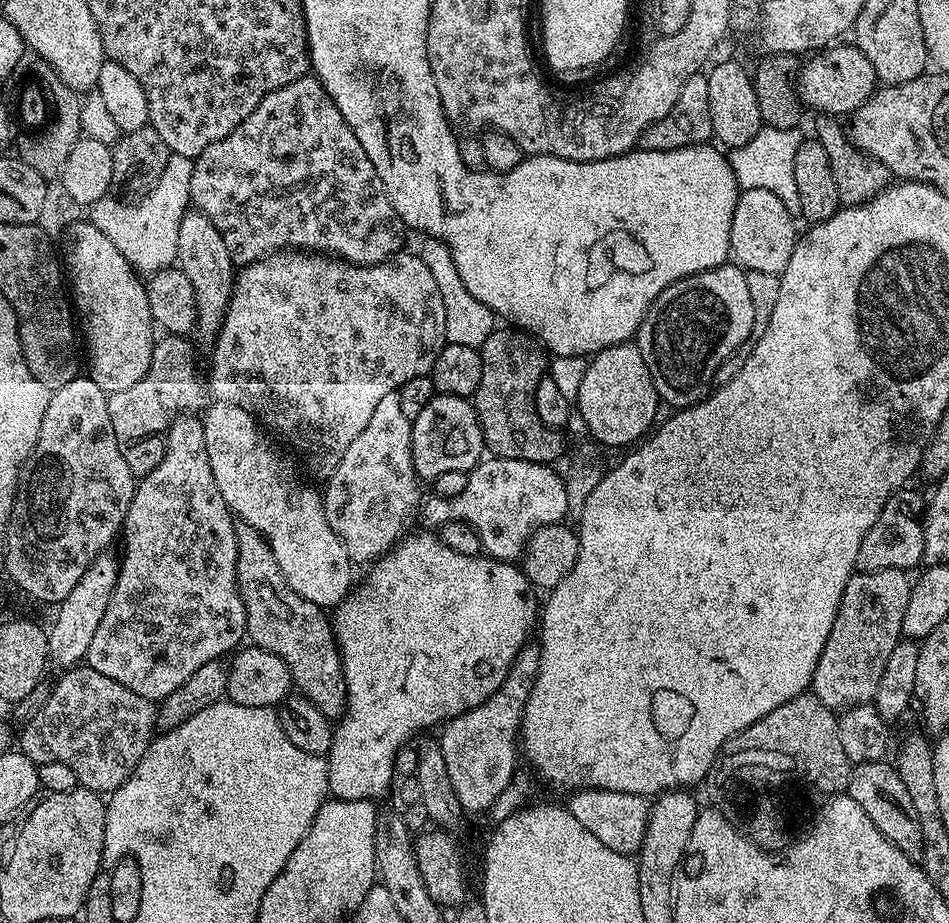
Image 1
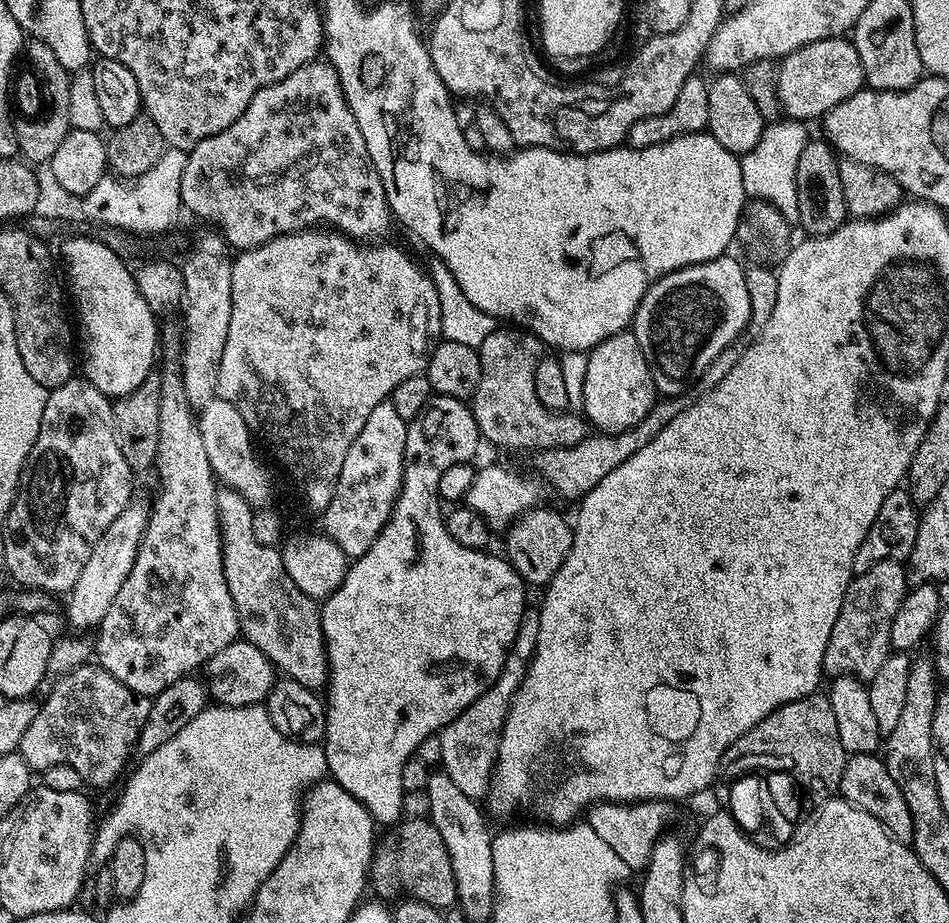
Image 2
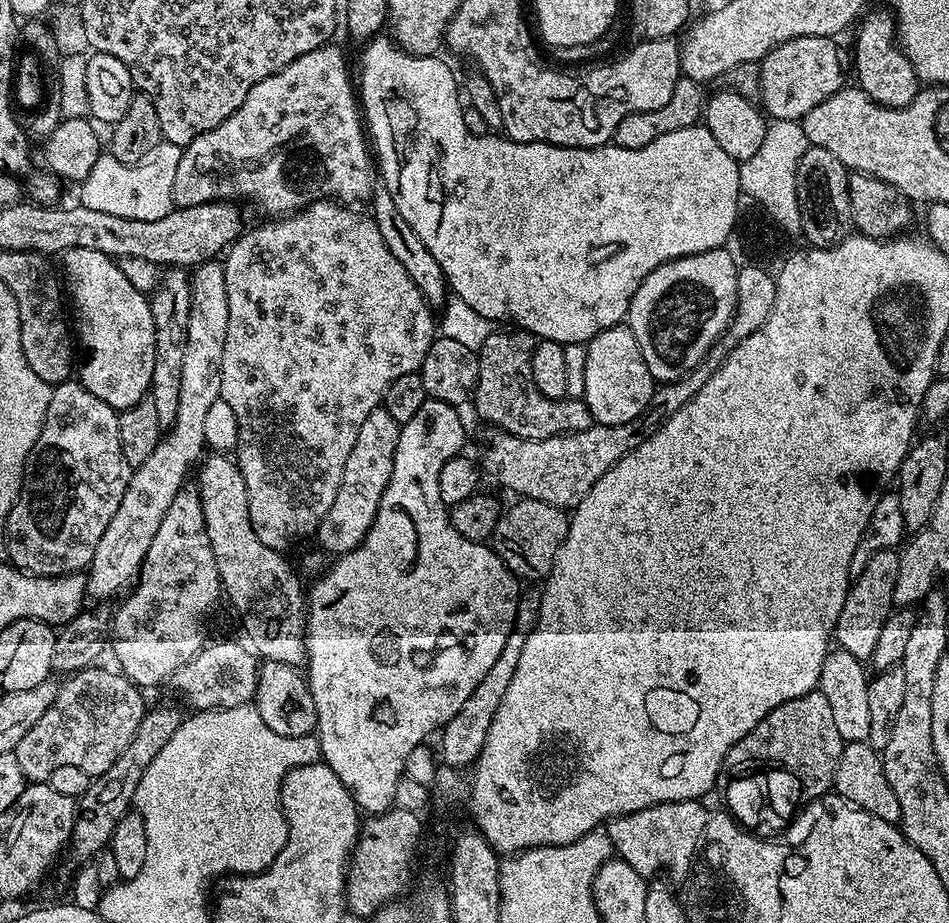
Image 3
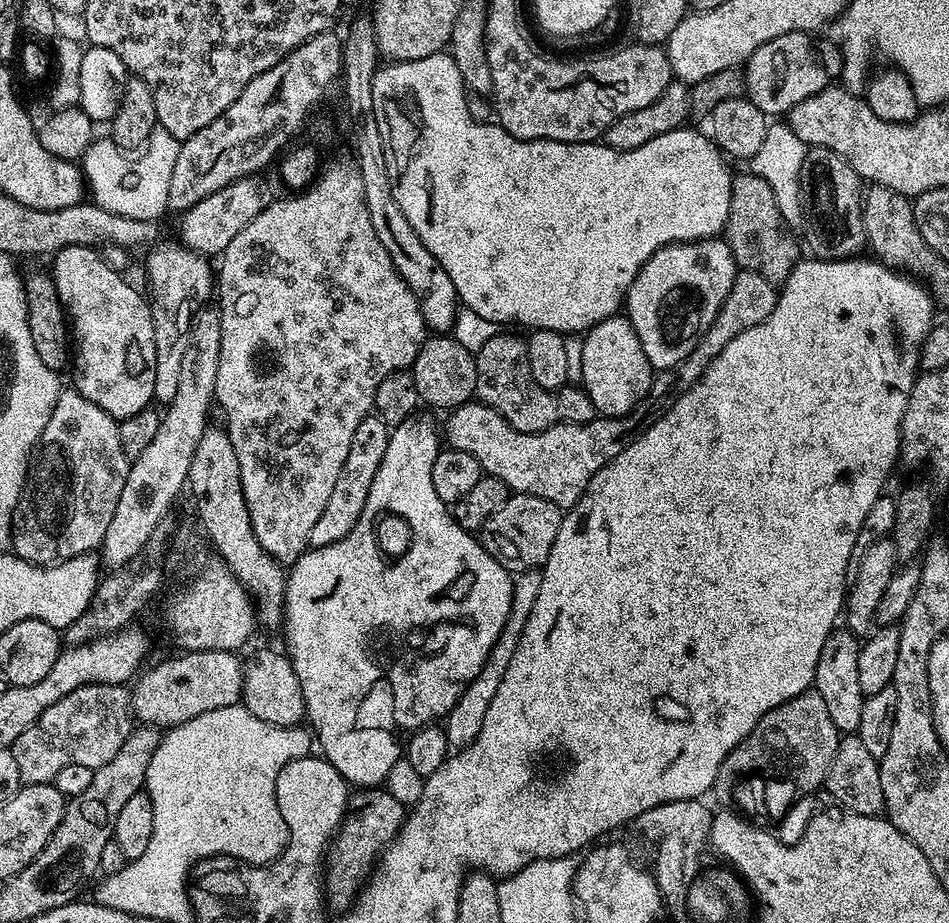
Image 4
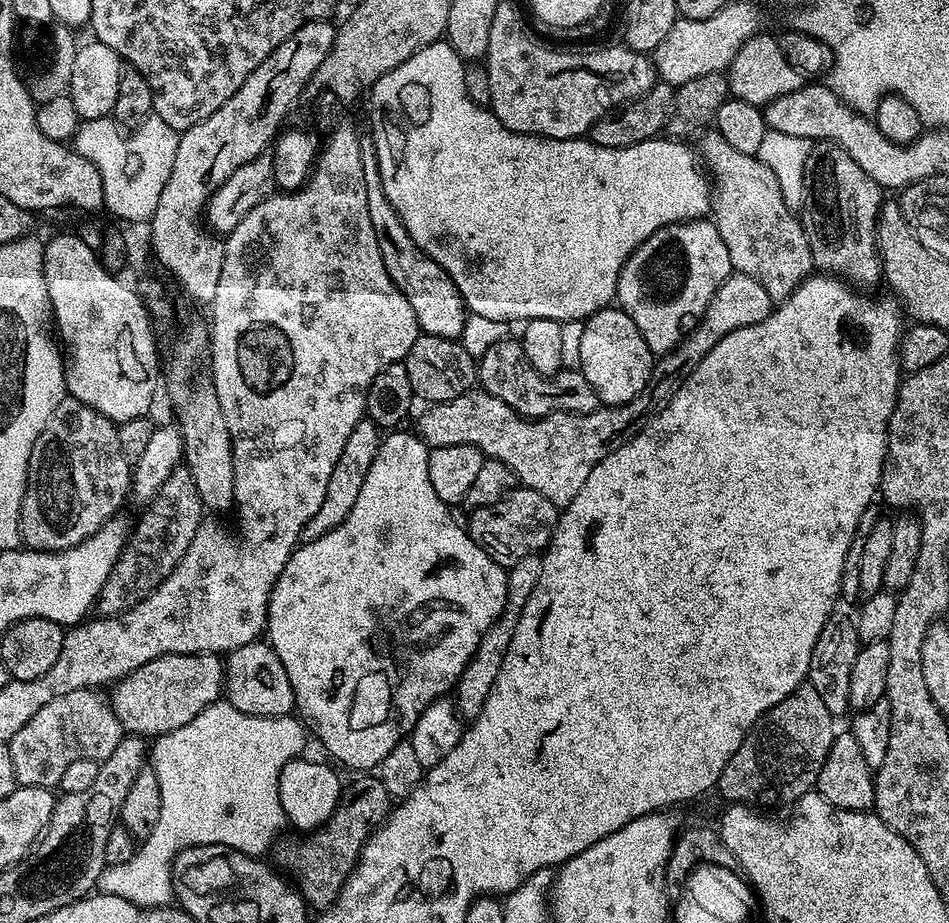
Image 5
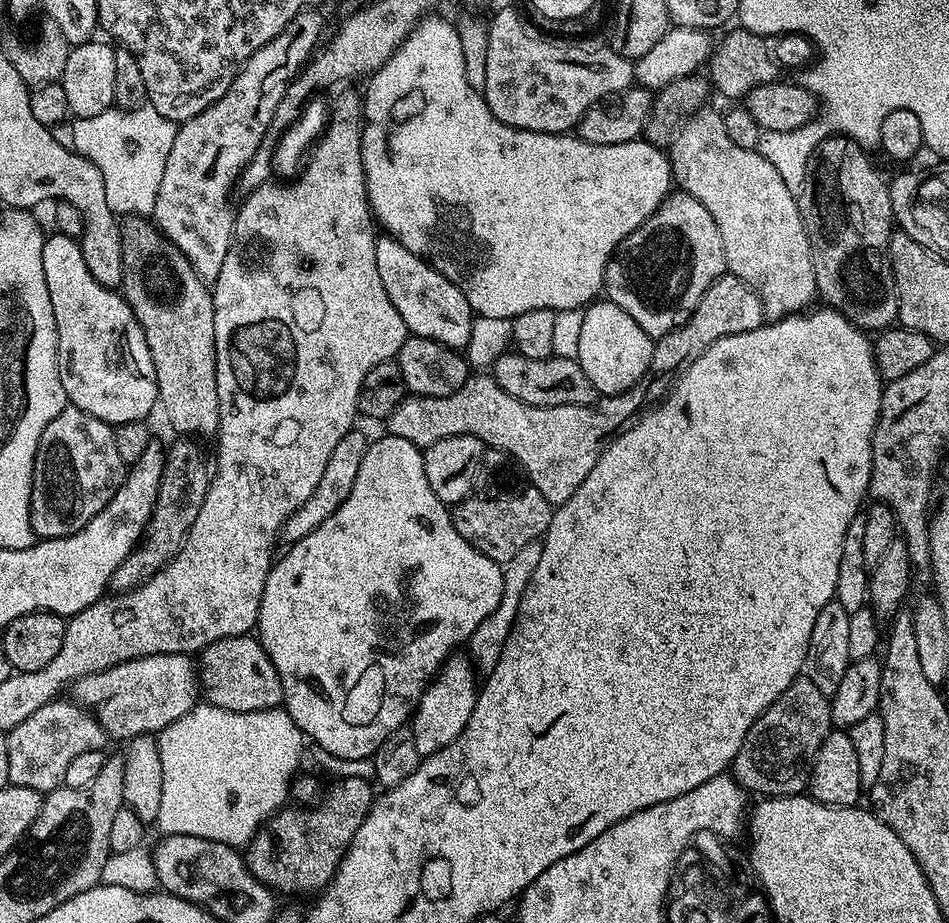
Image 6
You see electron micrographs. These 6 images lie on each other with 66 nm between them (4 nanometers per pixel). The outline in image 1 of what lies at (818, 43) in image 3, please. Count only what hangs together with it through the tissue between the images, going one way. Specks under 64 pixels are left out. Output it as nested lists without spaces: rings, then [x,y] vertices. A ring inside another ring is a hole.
[[[837,42],[803,61],[794,85],[797,97],[805,109],[813,108],[816,114],[827,114],[833,118],[844,118],[857,112],[877,91],[878,81],[874,66],[866,54],[855,43]]]

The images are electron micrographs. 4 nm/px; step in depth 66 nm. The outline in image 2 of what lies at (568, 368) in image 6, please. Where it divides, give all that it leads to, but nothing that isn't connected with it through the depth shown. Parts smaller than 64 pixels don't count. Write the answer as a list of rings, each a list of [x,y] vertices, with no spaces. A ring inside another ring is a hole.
[[[497,326],[478,351],[482,378],[478,378],[478,390],[470,397],[470,407],[481,437],[487,443],[489,440],[494,447],[509,448],[512,452],[539,454],[551,448],[573,448],[590,435],[590,425],[583,415],[572,410],[551,412],[538,402],[538,393],[534,391],[534,370],[538,370],[538,362],[545,355],[546,348],[534,333],[519,326]]]

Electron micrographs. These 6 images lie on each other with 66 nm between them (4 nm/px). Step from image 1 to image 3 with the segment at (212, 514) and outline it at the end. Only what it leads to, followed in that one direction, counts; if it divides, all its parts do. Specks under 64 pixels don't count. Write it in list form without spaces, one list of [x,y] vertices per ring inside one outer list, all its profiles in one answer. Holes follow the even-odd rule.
[[[169,267],[160,277],[155,292],[151,293],[150,303],[152,317],[154,318],[154,374],[152,375],[152,387],[150,399],[154,402],[154,411],[158,413],[158,422],[161,429],[172,427],[174,418],[178,414],[178,397],[182,386],[182,357],[186,351],[186,322],[190,318],[190,294],[192,282],[189,273],[183,268]],[[181,490],[174,502],[170,502],[170,510],[166,510],[166,518],[162,518],[162,526],[158,526],[158,534],[154,534],[150,550],[146,550],[146,558],[127,593],[129,596],[120,605],[115,605],[112,614],[110,652],[116,655],[122,675],[141,690],[156,688],[163,680],[165,683],[178,669],[186,666],[190,658],[204,649],[210,640],[208,615],[222,600],[218,562],[214,562],[210,534],[206,534],[200,494],[196,490],[188,491]]]

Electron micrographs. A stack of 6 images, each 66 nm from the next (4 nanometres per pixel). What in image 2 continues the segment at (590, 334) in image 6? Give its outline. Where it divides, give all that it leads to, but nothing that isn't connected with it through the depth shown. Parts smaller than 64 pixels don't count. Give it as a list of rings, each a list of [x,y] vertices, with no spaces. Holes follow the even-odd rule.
[[[631,330],[606,338],[588,352],[582,412],[593,429],[604,434],[630,430],[646,418],[657,399],[646,354],[642,354],[642,346],[638,346],[638,338]]]

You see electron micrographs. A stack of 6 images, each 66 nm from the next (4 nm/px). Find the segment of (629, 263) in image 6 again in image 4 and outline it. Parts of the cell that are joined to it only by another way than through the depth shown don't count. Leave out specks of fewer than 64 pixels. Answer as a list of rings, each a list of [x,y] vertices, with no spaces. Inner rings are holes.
[[[724,238],[667,244],[644,263],[628,287],[626,315],[653,369],[676,368],[696,349],[722,310],[737,271],[736,259]]]

